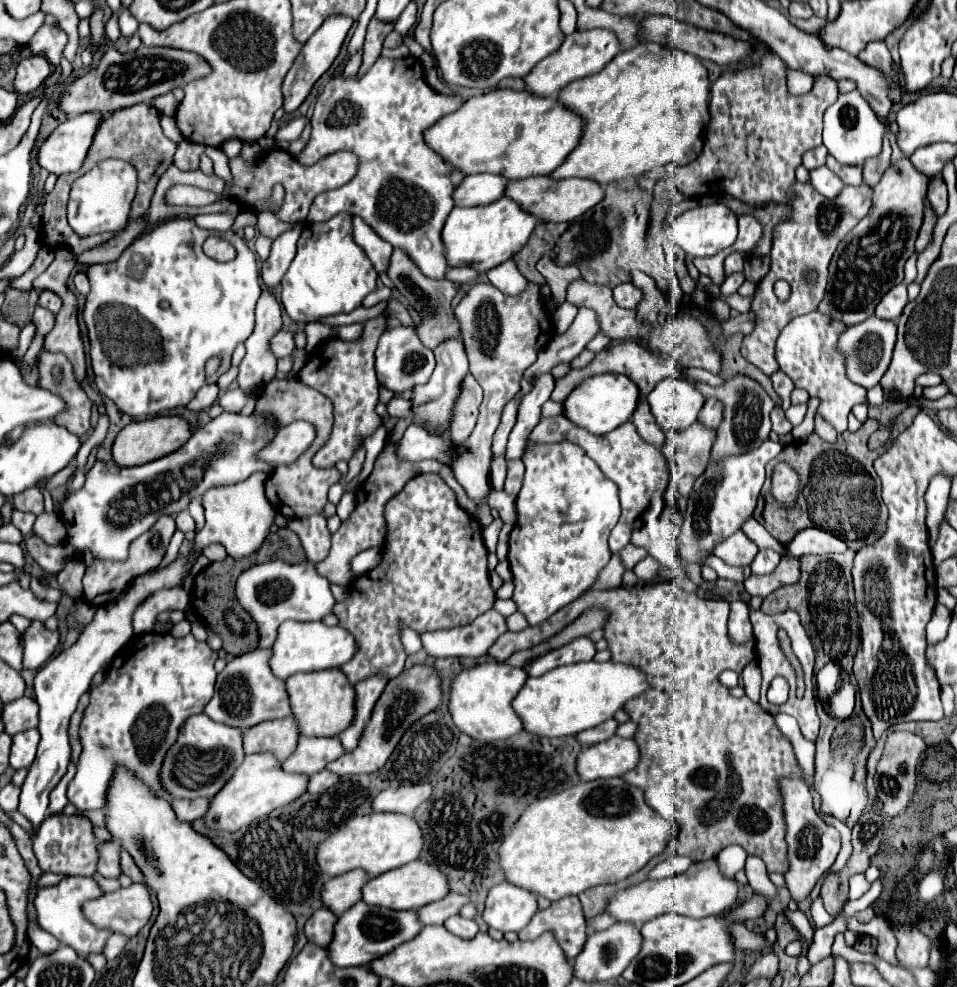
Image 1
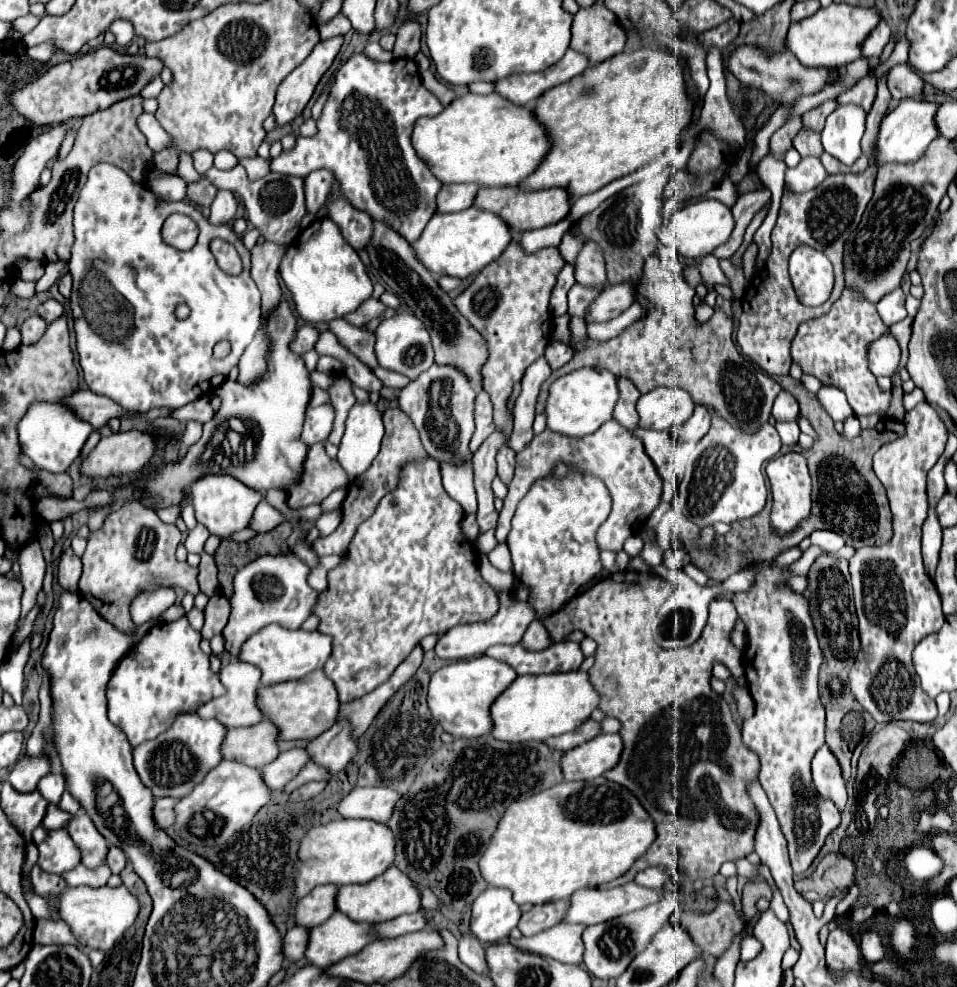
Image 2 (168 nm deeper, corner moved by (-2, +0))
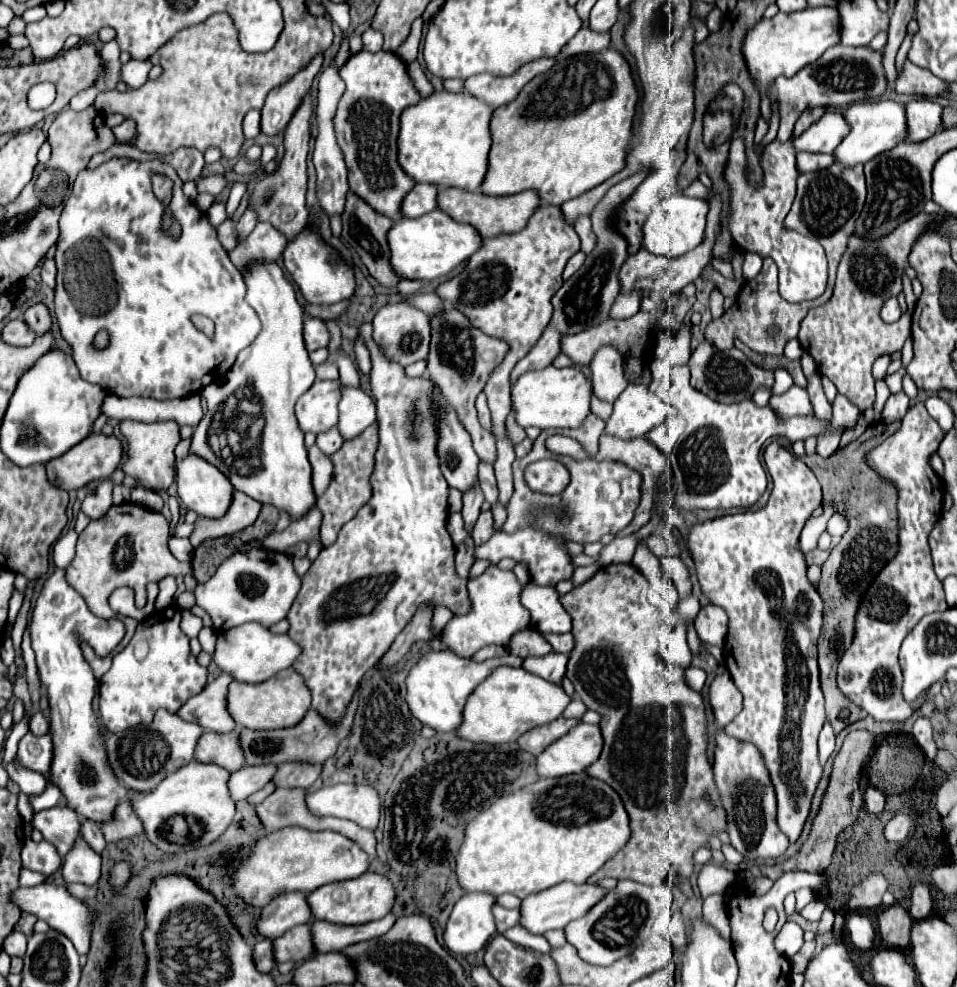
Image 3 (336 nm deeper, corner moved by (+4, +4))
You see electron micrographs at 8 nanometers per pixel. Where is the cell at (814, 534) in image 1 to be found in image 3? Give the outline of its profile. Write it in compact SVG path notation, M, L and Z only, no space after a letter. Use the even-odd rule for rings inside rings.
M839 512L833 514L831 520L829 520L829 524L827 524L827 532L829 532L831 536L835 536L835 538L843 536L847 528L849 528L849 520L847 520L847 516L843 516L843 514L839 514Z

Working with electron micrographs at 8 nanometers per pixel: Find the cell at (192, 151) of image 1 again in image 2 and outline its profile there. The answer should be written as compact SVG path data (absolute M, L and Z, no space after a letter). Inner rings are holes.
M195 150L191 154L191 158L193 158L193 166L199 174L205 174L213 166L213 154L207 150Z

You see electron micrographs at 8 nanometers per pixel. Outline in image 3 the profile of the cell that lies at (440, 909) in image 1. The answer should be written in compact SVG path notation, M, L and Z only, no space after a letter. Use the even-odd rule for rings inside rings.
M387 914L381 920L373 920L359 926L337 926L331 922L309 920L311 940L315 944L315 952L339 952L345 946L383 936L393 926L393 920L395 920L393 914Z

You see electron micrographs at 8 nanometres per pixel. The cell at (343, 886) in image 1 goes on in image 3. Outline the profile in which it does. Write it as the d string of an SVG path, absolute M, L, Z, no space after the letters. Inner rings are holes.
M291 892L285 896L277 896L277 900L269 902L263 910L261 916L255 924L257 932L263 938L277 938L283 932L287 932L289 928L297 926L297 924L305 924L307 920L311 920L311 912L305 900L303 892Z

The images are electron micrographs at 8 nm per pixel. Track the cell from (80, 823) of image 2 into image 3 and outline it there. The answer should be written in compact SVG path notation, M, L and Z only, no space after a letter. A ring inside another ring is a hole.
M59 804L57 808L33 814L31 828L39 830L43 838L51 842L61 856L65 856L81 832L81 822L71 808Z

